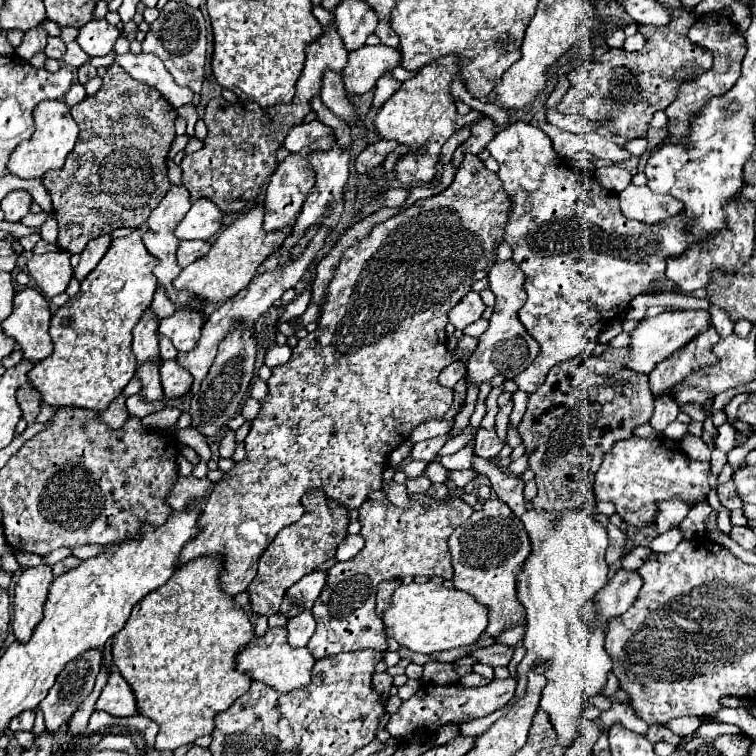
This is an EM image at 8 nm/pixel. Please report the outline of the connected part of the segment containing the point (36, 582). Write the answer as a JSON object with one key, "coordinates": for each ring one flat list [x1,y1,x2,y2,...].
{"coordinates":[[47,564,27,568,19,576,13,600,13,634,17,642,27,642,31,638,41,620,51,582,53,574]]}

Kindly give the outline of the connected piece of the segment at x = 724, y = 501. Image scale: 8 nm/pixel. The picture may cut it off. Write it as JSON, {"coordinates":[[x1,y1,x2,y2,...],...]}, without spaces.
{"coordinates":[[729,480,727,484,721,484,717,488,717,498,721,502,723,508,727,510,735,510,735,508,741,508,741,498,737,496,737,488,733,488,733,480]]}

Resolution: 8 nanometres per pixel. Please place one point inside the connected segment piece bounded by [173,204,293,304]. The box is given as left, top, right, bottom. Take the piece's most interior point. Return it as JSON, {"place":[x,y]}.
{"place":[235,257]}

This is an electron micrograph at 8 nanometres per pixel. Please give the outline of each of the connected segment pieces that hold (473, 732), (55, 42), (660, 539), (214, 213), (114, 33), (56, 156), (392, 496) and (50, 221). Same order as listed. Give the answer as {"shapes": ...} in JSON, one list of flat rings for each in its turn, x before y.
{"shapes":[[[501,708,501,710,496,710,493,714,489,714,483,718,461,723,459,725,460,735,478,736,479,734,482,734,489,726,491,726,491,724,493,724,493,722,497,721,497,718,499,718,503,712,507,712,507,710]],[[49,38,47,46,45,46,45,54,47,54,49,58,59,60,59,58,65,54,65,44,63,44,63,40,61,40,61,38]],[[673,528,673,530,657,536,657,538,649,544,649,550,651,550,651,552,669,552,669,550,673,550,681,540,683,540,681,530,679,530,679,528]],[[207,198,193,202,191,210,177,224,175,236,179,240,209,240,223,226,221,210]],[[91,20,87,22,77,36,77,44,89,54,89,56,105,56,113,50,115,42,119,38,119,30,105,20]],[[45,100,45,102,37,104,37,108,33,110,33,118,35,118,35,126,37,126,33,136,17,146,17,150,11,154,9,166,7,166,9,172,19,178,41,178,49,170,63,168,65,158,73,150,73,146,77,142,77,134,79,134,79,128,69,114,69,106,63,100]],[[383,480,383,488,381,488,385,494,387,494,387,500,393,502,395,506,407,506,409,504,409,496,407,496,407,490,403,484,397,484,397,482,385,482]],[[51,212,44,222,44,224,40,227,40,235,41,238,49,243,56,244,59,246,57,238,58,238,58,224,53,212]]]}

